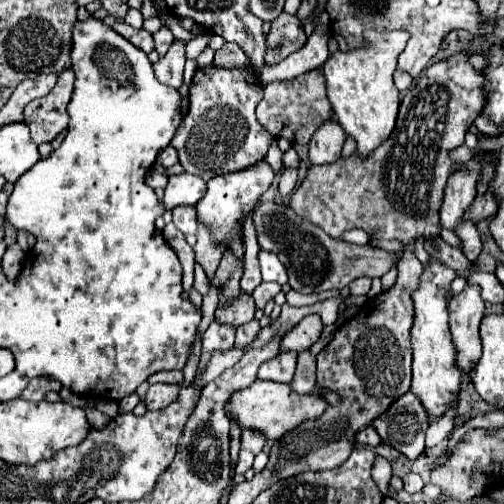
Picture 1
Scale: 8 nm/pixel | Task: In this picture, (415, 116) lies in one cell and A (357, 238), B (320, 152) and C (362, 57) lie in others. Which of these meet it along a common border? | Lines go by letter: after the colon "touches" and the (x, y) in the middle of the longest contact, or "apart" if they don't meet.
A: touches (357, 228)
B: touches (326, 163)
C: touches (383, 141)

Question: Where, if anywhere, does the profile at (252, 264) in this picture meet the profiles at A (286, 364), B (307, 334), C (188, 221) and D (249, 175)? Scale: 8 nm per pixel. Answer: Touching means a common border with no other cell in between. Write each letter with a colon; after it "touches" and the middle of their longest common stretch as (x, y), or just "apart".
A: apart
B: apart
C: apart
D: touches (241, 233)

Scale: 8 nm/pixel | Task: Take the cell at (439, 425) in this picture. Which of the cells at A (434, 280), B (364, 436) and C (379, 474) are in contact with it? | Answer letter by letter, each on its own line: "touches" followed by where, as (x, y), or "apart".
A: touches (442, 415)
B: apart
C: apart

